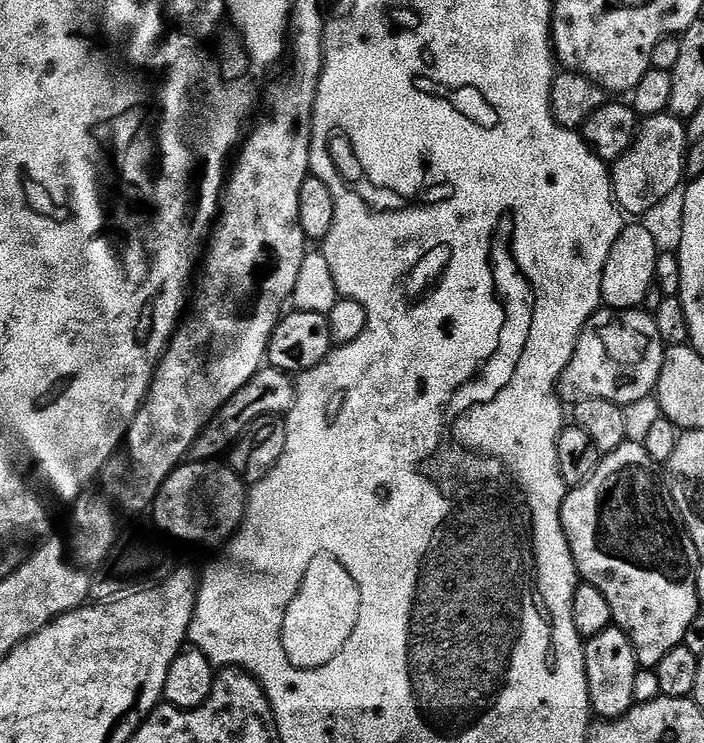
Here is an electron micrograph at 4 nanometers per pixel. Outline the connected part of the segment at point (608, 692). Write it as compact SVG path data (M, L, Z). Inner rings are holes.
M615 626L602 630L602 634L587 637L584 645L584 669L586 670L586 682L588 683L588 701L592 704L592 712L601 721L616 720L624 716L636 704L634 698L634 678L638 671L636 651L630 642L630 638L621 628Z

